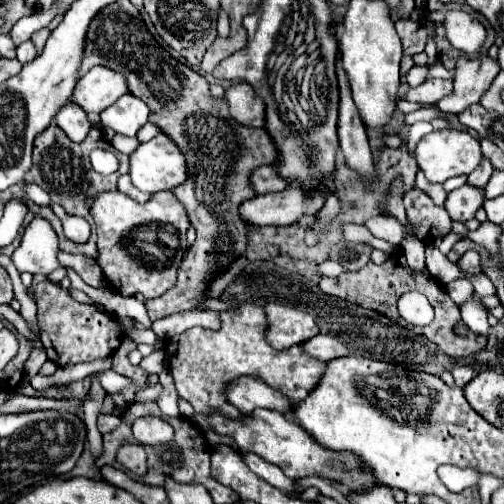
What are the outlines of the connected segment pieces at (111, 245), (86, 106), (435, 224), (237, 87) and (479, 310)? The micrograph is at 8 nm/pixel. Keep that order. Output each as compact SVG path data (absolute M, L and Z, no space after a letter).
M119 190L97 192L89 212L95 218L95 226L97 226L97 258L95 258L95 262L99 264L107 284L113 290L117 290L121 296L133 296L133 294L141 292L145 298L157 298L175 286L177 270L179 270L181 258L187 250L185 232L189 228L189 218L187 218L185 208L181 206L181 202L175 198L175 194L171 190L153 194L145 204L135 202L133 198L129 198L127 194L123 194Z
M95 66L77 82L73 90L73 102L85 112L99 114L127 92L129 88L127 80L123 80L123 74L105 66Z
M413 188L404 194L403 204L408 221L419 224L417 236L425 244L431 244L433 240L437 240L437 236L451 232L451 218L447 210L433 204L433 200L425 192Z
M245 82L231 84L225 90L225 100L229 104L229 112L233 120L237 120L243 126L263 126L265 106Z
M475 296L469 298L469 300L461 306L461 318L463 318L463 322L465 322L473 332L477 332L477 334L487 336L489 330L491 330L489 322L487 322L487 312L485 312L481 300L475 298Z

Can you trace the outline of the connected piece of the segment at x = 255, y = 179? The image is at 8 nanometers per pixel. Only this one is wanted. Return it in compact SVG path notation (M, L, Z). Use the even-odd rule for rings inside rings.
M259 166L251 172L251 188L255 190L255 194L279 192L285 186L287 186L287 182L283 184L283 178L279 178L271 166Z

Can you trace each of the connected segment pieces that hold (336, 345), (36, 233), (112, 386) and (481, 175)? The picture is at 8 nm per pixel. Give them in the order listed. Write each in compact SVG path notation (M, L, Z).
M327 334L313 336L311 340L307 340L307 344L301 344L301 348L307 350L309 356L319 358L323 362L329 362L337 356L347 356L347 346L341 344L337 338L327 336Z
M35 216L31 224L25 228L19 248L13 252L11 260L19 272L31 272L31 274L51 274L57 268L65 268L67 276L71 278L71 286L85 290L87 284L79 278L79 274L73 268L67 268L59 262L59 236L53 232L53 226L49 220Z
M105 370L105 372L99 376L99 380L101 380L101 386L103 386L107 392L119 392L119 390L123 390L123 388L127 388L127 386L133 386L135 390L141 390L141 388L135 386L133 380L125 380L125 376L121 376L121 374L113 372L113 370Z
M483 158L483 162L479 164L479 168L473 170L473 172L467 176L467 184L469 184L469 186L477 186L477 188L485 188L491 172L493 172L491 162L489 162L487 158Z

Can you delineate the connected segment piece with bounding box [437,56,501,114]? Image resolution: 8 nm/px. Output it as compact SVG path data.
M461 56L457 60L453 96L439 100L437 106L443 112L453 112L453 114L463 112L467 106L481 100L481 96L489 90L499 70L501 70L499 64L489 56L481 56L473 60L467 56Z

